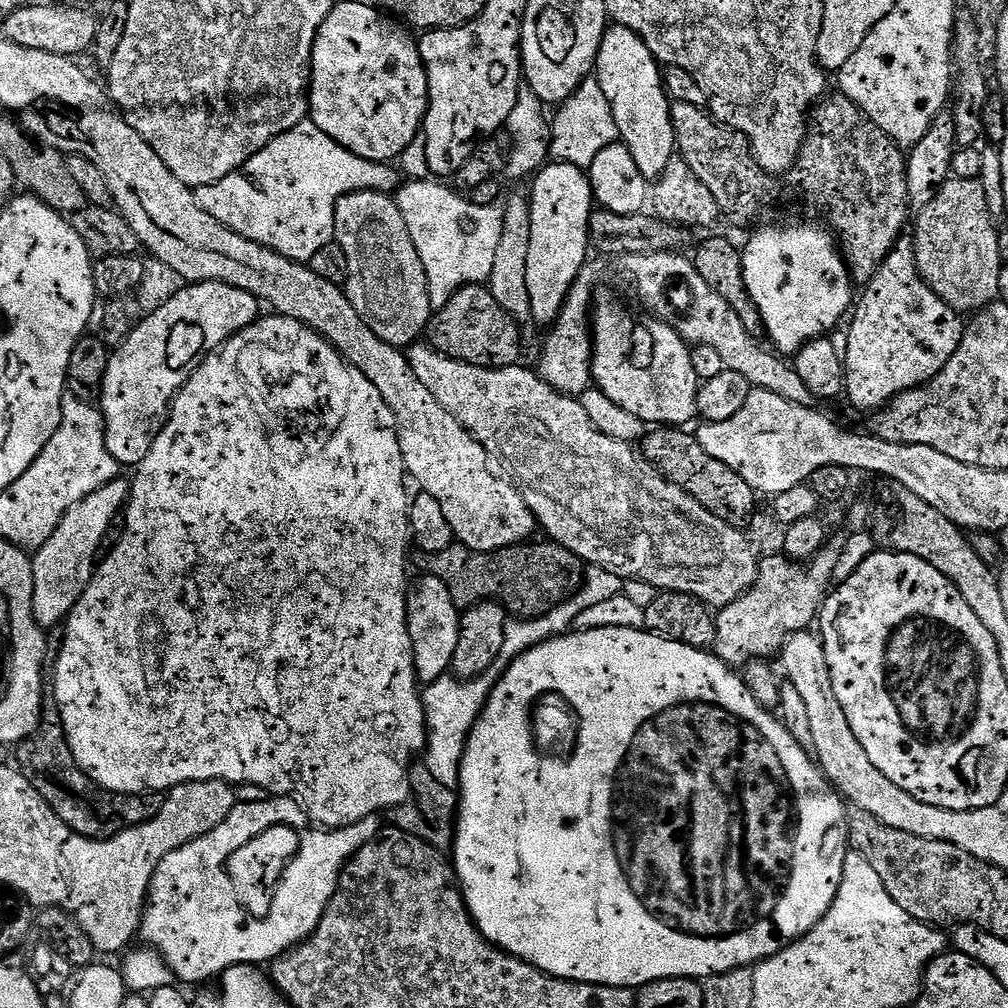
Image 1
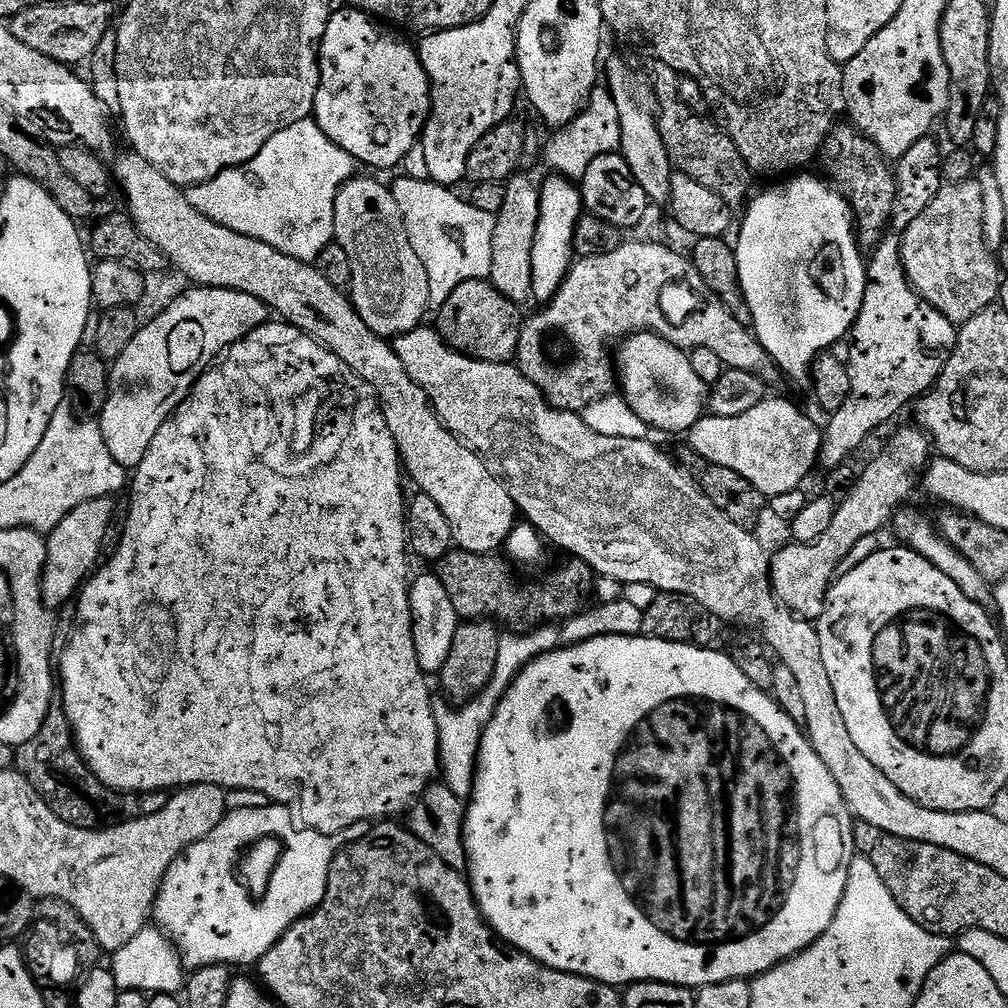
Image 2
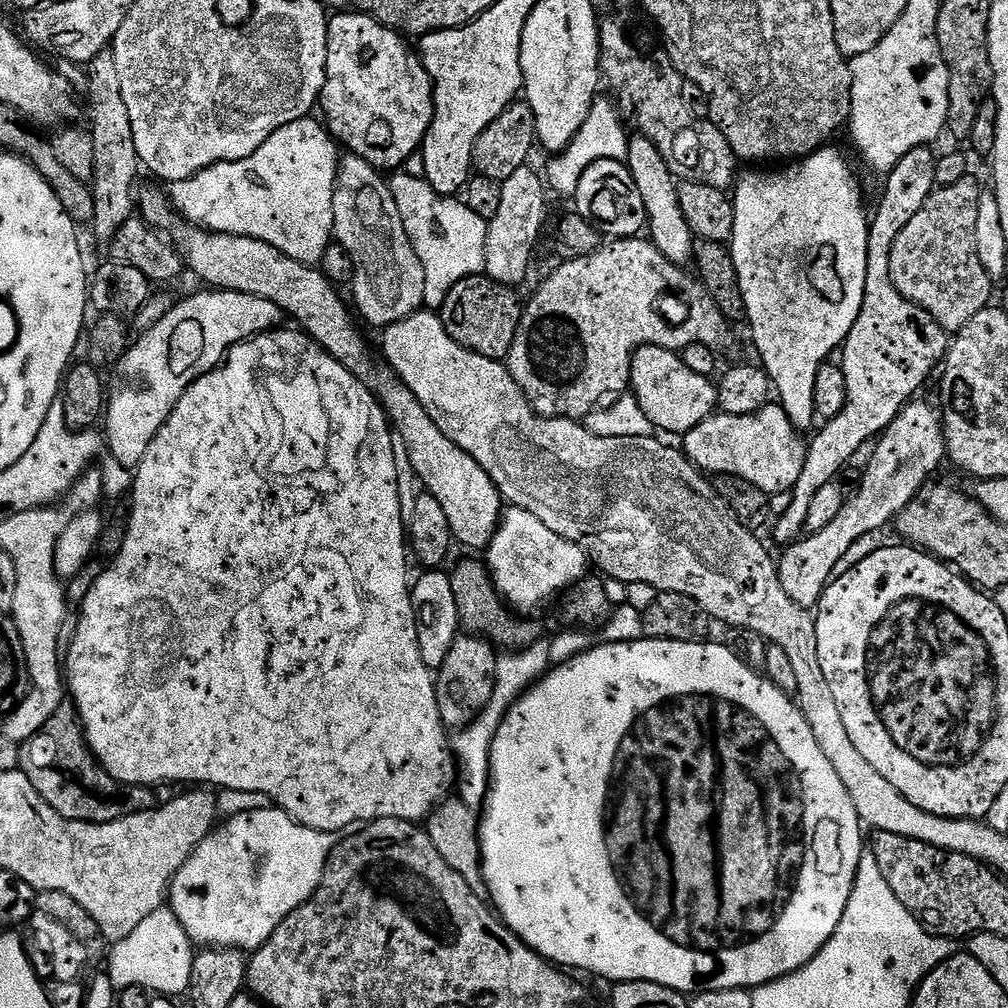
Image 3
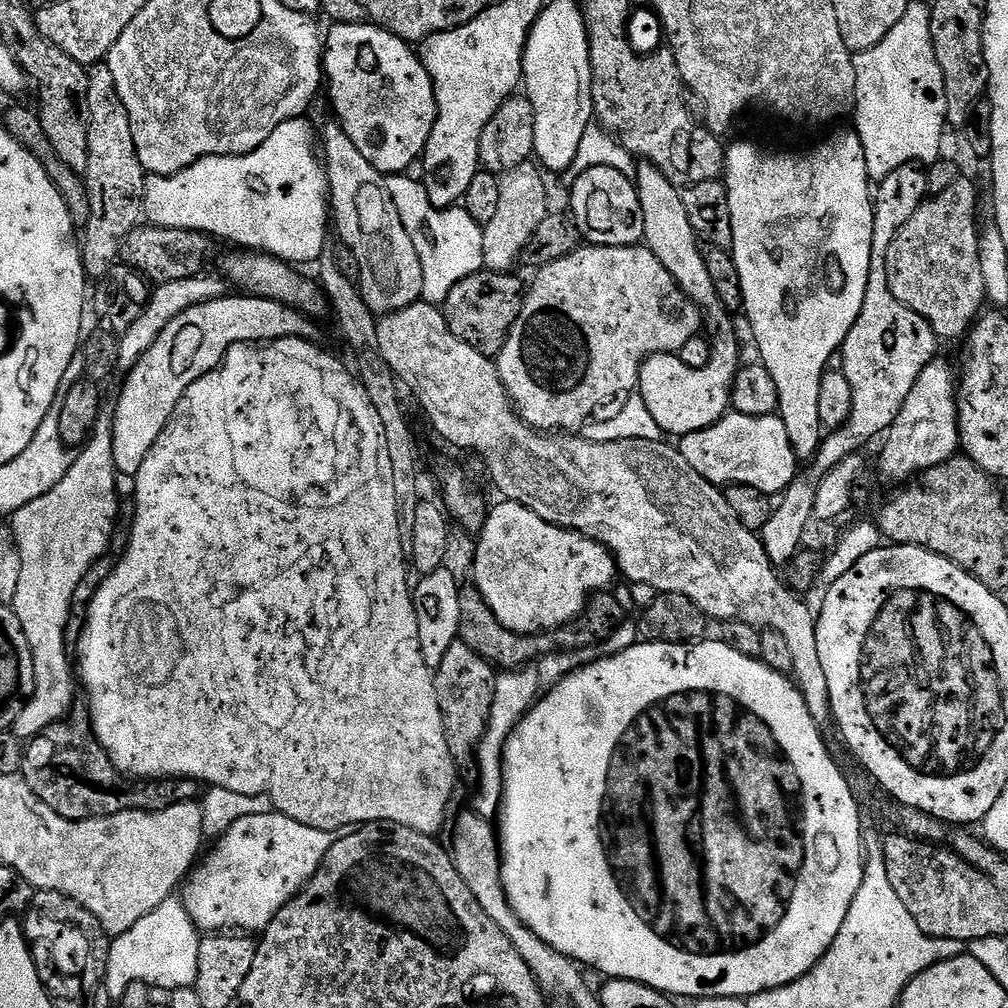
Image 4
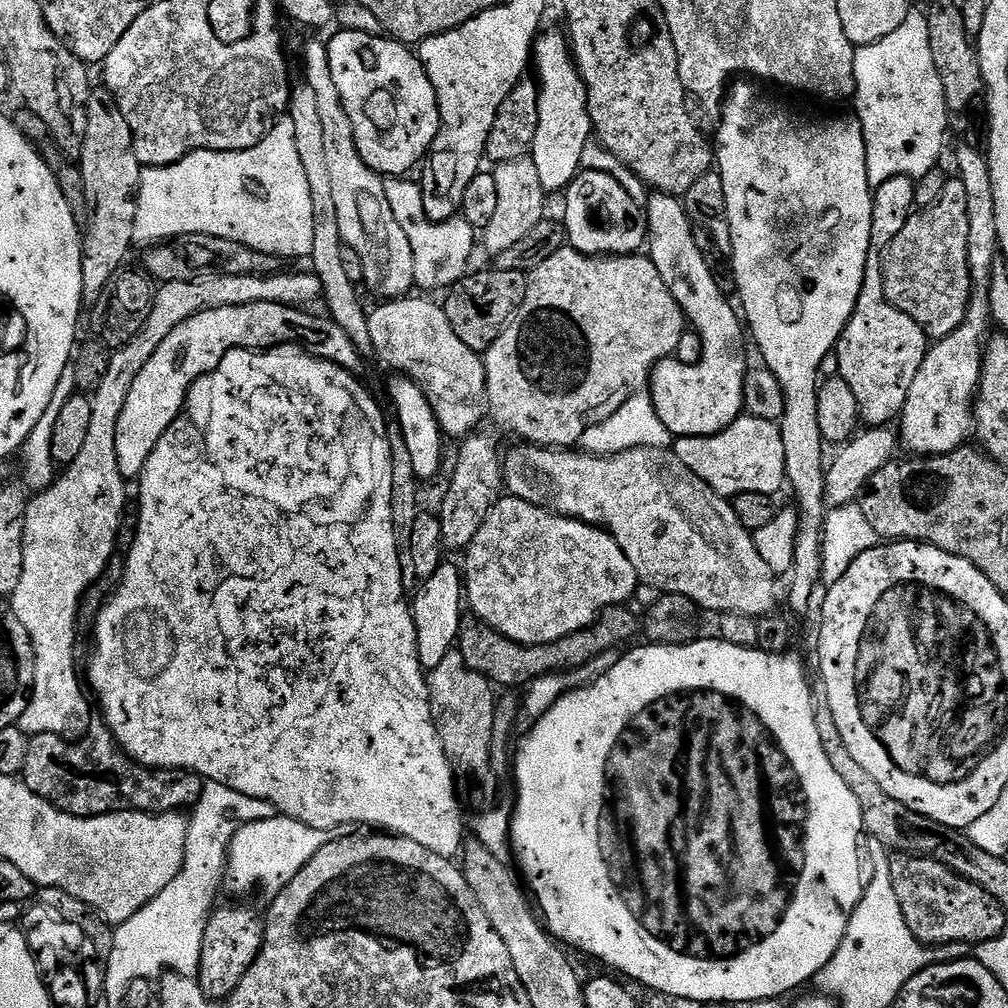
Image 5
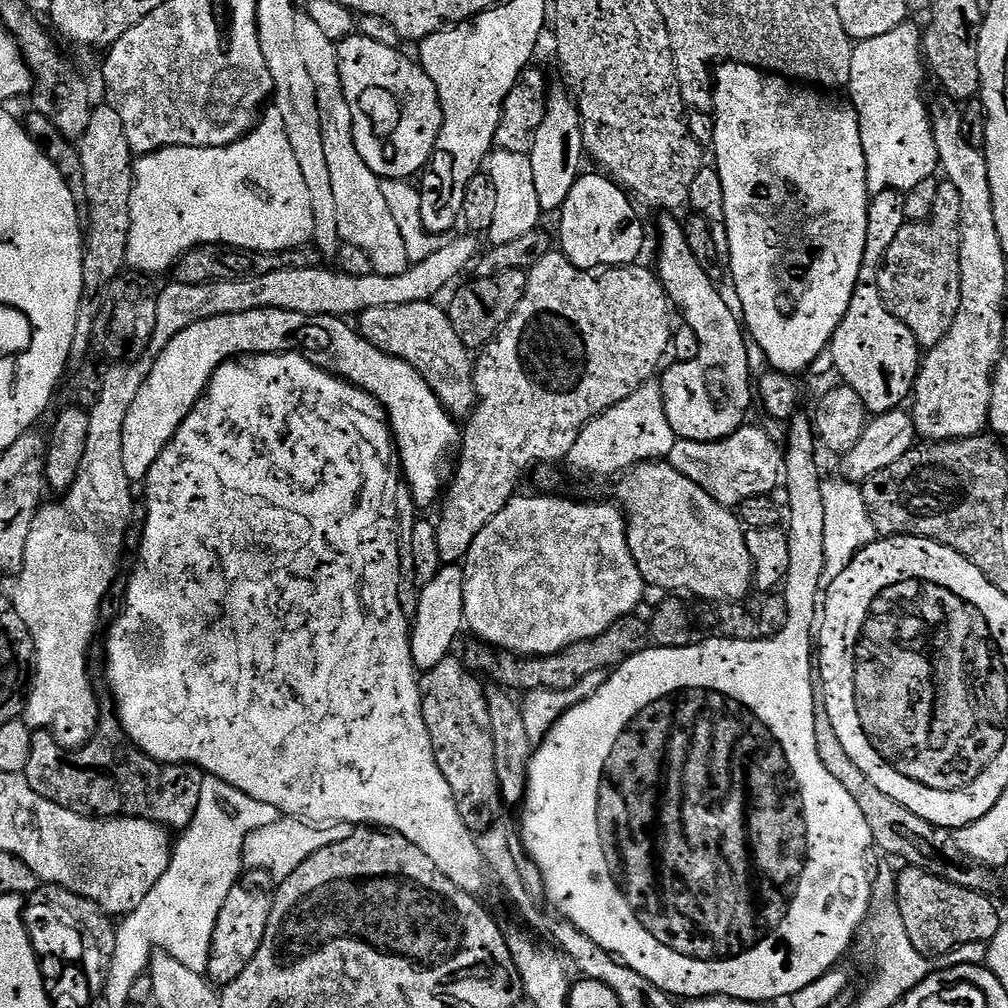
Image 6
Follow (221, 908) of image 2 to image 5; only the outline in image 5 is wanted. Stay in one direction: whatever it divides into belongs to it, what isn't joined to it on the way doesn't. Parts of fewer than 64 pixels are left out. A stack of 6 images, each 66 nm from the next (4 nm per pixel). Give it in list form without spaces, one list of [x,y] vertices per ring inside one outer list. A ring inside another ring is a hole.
[[[287,818],[243,824],[228,847],[223,887],[227,891],[229,888],[236,896],[244,896],[255,888],[269,894],[281,892],[292,881],[294,874],[298,874],[298,870],[302,870],[302,866],[306,866],[306,862],[310,862],[322,846],[326,846],[328,839],[329,833]]]

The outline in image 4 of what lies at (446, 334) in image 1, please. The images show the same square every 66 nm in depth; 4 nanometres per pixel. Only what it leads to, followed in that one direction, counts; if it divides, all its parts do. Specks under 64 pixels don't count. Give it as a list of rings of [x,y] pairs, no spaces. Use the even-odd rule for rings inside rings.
[[[481,270],[470,278],[462,278],[444,300],[442,311],[450,330],[466,346],[474,346],[478,354],[499,356],[518,314],[522,314],[526,284],[512,272],[489,272]]]

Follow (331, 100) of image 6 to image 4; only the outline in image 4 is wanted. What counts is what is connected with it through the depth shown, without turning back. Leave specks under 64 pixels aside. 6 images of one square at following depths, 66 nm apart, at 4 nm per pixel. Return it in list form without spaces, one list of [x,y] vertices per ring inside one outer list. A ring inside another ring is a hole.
[[[331,122],[324,128],[324,156],[322,163],[328,173],[328,191],[330,193],[330,212],[334,217],[334,228],[340,231],[339,243],[354,252],[358,258],[358,287],[366,306],[377,317],[385,316],[398,310],[406,310],[406,306],[417,303],[422,297],[422,262],[418,262],[418,250],[414,250],[414,242],[410,242],[410,234],[406,234],[406,226],[402,222],[400,212],[396,209],[396,200],[390,189],[384,185],[385,177],[362,154],[358,146],[350,142],[350,134],[338,123]]]

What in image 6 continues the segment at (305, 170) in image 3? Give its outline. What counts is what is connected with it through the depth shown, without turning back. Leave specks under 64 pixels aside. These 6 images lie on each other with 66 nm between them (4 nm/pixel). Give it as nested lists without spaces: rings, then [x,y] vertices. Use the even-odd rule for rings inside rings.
[[[274,106],[260,116],[248,135],[232,145],[221,148],[162,148],[141,155],[133,163],[126,261],[133,272],[171,273],[190,249],[205,244],[223,244],[225,248],[245,248],[255,252],[284,252],[288,248],[305,247],[313,234],[310,193],[294,150],[290,148],[283,118]]]

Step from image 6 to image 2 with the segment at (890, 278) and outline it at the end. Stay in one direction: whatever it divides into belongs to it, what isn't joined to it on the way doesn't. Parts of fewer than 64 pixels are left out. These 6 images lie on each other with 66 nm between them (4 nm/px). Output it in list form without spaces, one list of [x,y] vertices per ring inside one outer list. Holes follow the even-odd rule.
[[[971,178],[962,182],[945,183],[938,190],[938,194],[934,194],[934,202],[930,202],[930,206],[926,206],[926,210],[922,210],[922,214],[918,214],[918,218],[914,218],[914,222],[910,222],[910,226],[904,231],[904,235],[900,237],[900,258],[904,261],[904,273],[908,275],[908,283],[912,289],[921,296],[926,302],[930,302],[930,306],[934,306],[934,310],[938,310],[946,318],[950,318],[950,322],[957,326],[964,324],[970,318],[974,318],[978,314],[982,314],[982,310],[993,307],[1000,298],[1000,282],[1002,279],[1002,269],[998,263],[994,252],[987,248],[986,239],[983,238],[983,202],[982,188],[976,178]]]

